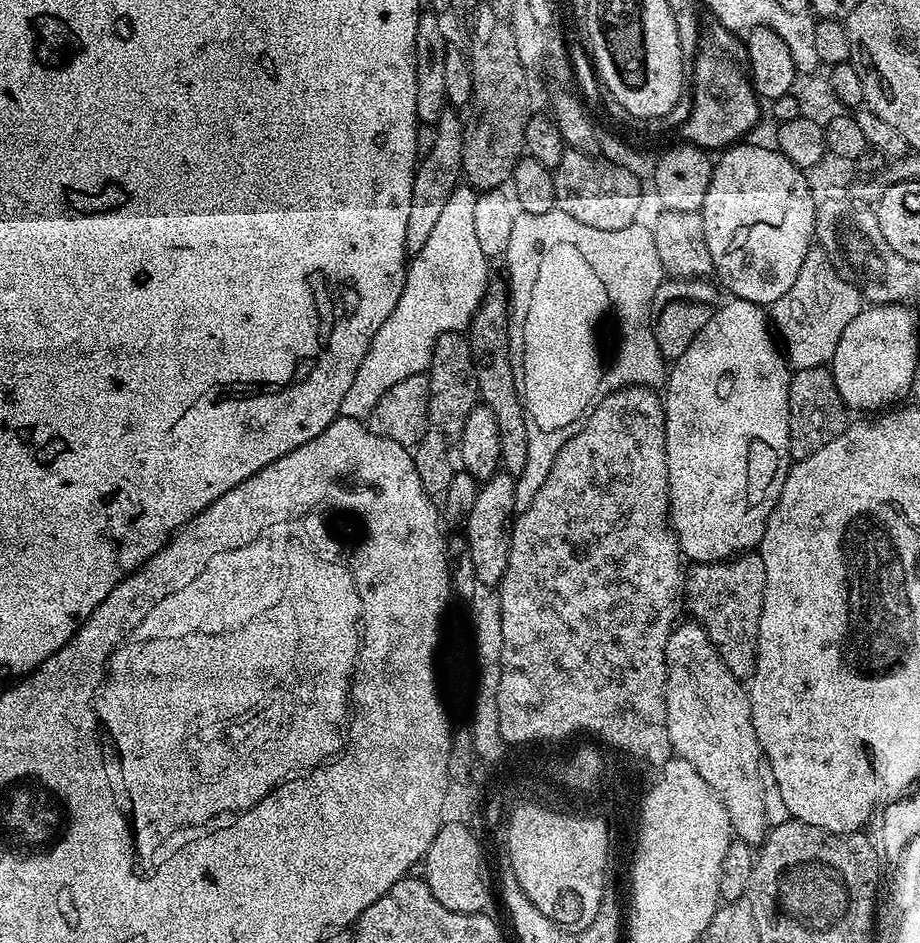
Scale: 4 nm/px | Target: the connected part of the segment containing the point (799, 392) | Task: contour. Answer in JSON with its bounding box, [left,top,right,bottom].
[788,367,850,461]

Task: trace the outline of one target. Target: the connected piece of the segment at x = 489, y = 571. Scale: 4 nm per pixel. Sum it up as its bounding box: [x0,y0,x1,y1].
[466,470,517,590]

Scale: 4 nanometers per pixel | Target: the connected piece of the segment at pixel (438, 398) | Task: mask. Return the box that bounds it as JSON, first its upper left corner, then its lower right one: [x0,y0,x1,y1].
[426,332,480,441]

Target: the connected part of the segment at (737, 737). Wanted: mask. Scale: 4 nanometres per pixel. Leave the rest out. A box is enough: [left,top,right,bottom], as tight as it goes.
[664,622,770,846]

